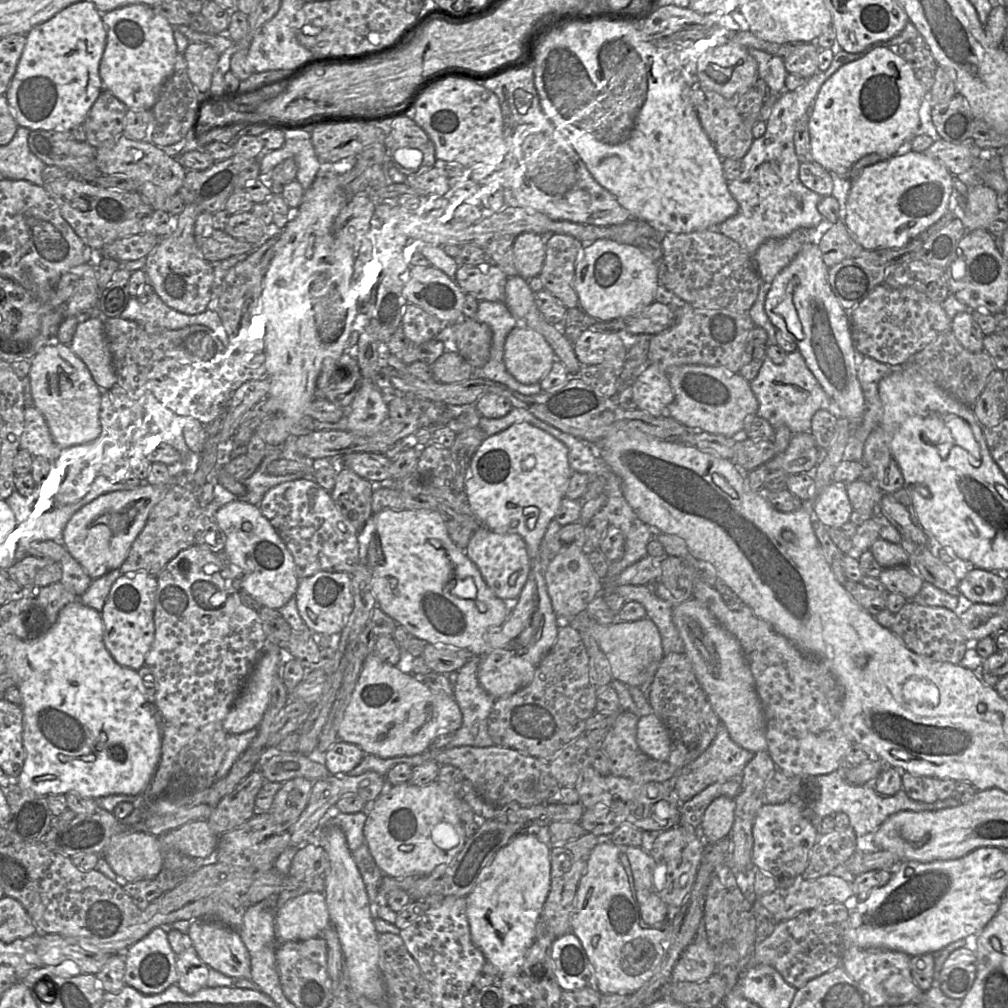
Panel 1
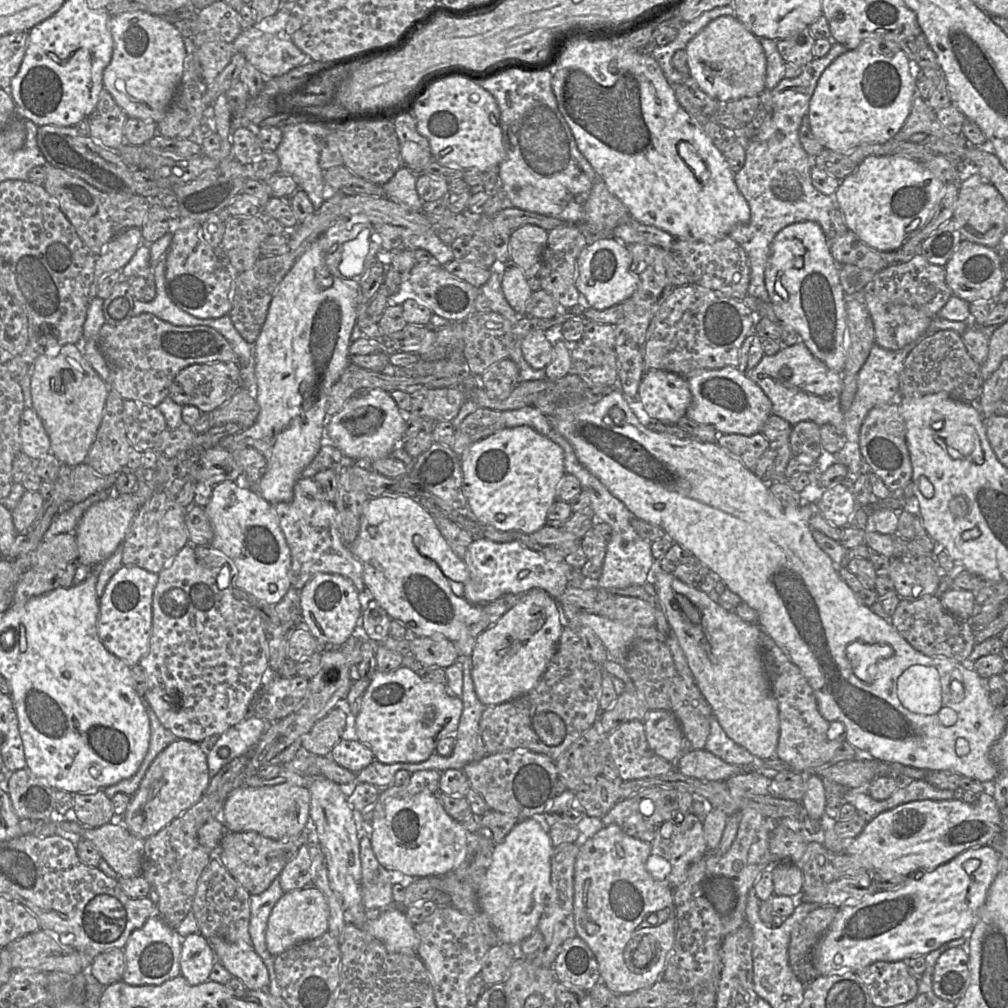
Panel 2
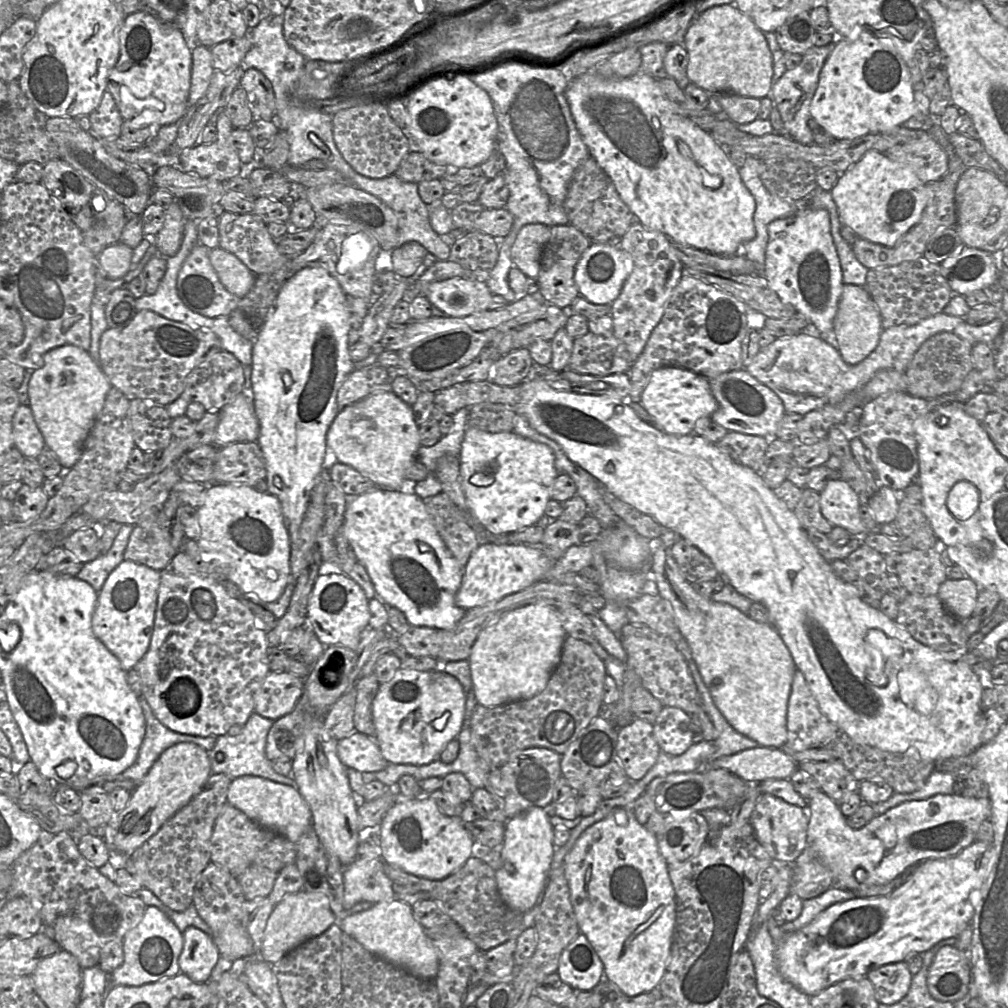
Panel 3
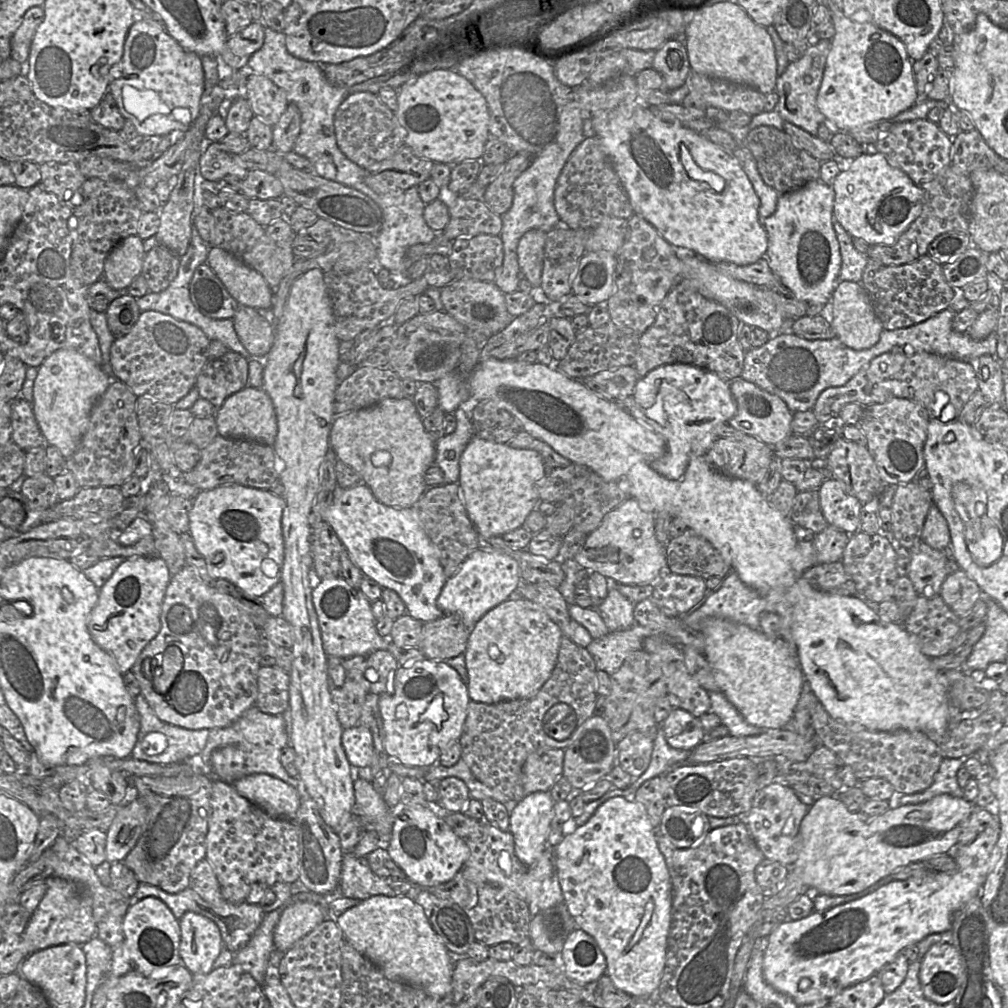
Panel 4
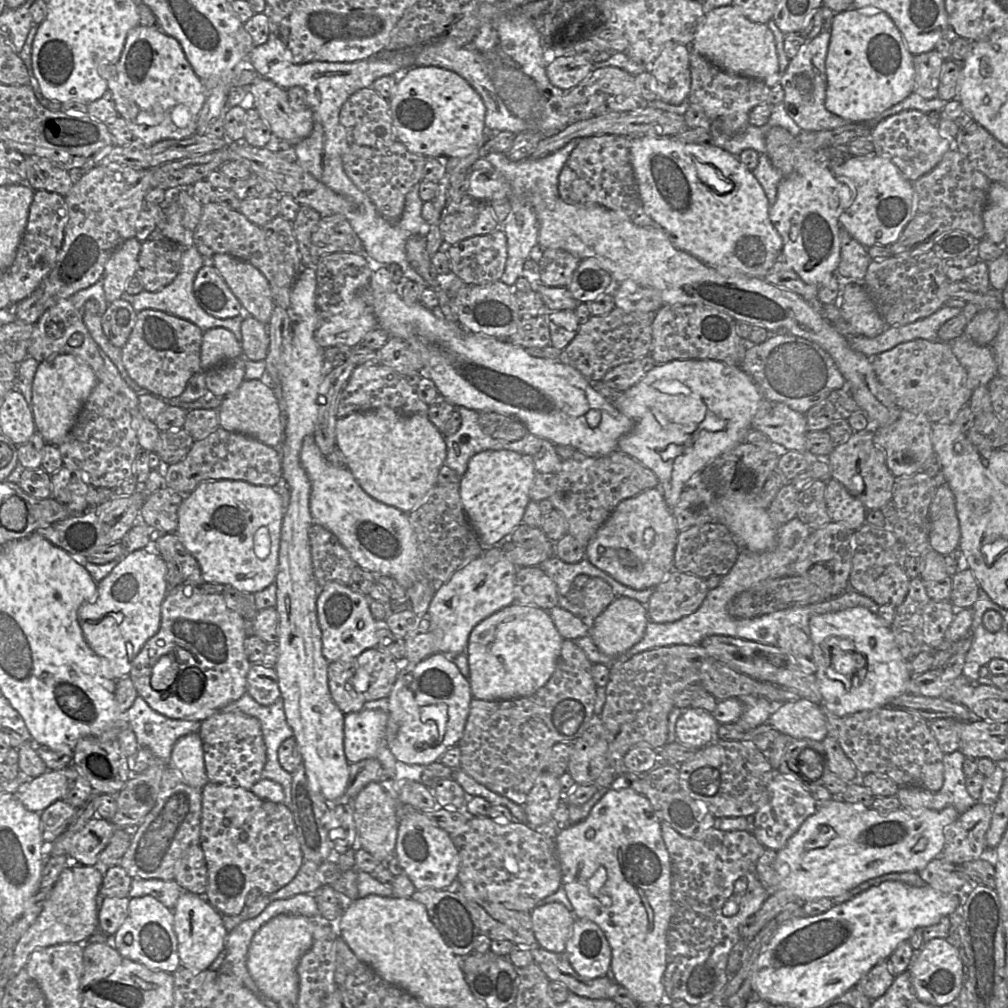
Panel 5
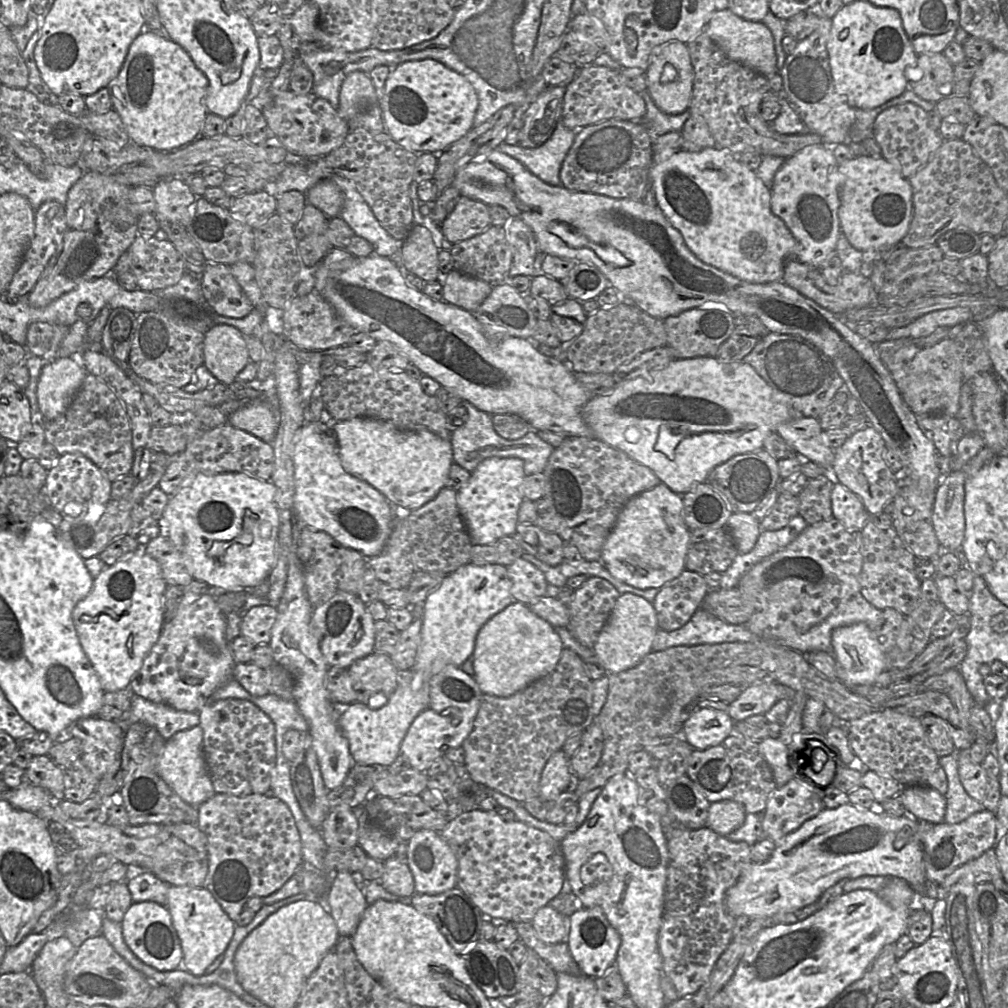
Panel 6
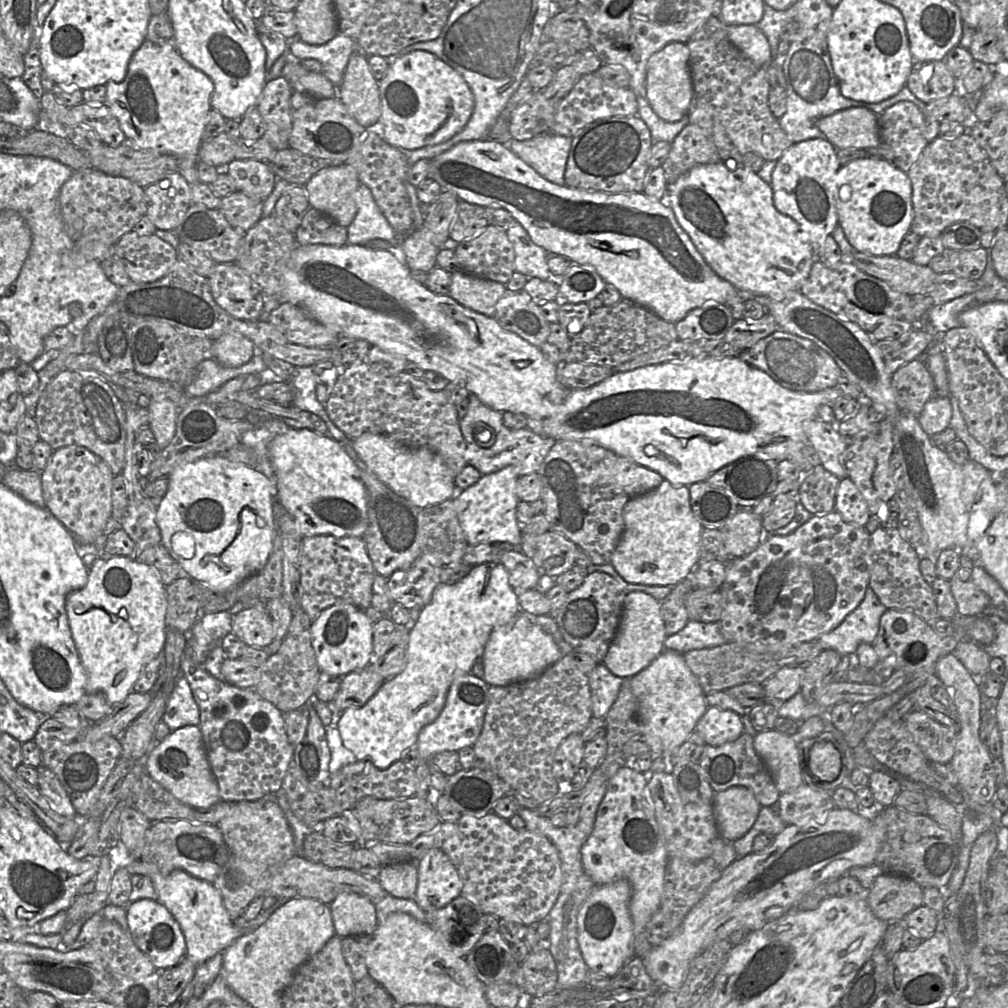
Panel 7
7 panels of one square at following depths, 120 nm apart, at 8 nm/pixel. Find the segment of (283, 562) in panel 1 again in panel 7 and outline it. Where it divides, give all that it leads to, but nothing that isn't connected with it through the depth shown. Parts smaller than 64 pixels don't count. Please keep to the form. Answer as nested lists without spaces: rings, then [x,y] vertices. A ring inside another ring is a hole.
[[[215,455],[181,464],[167,477],[168,490],[158,504],[156,523],[161,533],[161,544],[188,577],[211,589],[225,591],[234,589],[246,578],[263,569],[271,554],[276,532],[275,475],[269,479],[254,467],[232,461],[224,455]]]

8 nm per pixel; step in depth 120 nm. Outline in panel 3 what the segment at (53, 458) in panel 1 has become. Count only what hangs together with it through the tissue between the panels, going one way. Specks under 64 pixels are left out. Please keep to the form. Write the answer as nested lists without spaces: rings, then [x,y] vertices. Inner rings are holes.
[[[20,404],[12,420],[13,443],[25,458],[38,458],[46,448],[44,437],[38,428],[33,412]]]

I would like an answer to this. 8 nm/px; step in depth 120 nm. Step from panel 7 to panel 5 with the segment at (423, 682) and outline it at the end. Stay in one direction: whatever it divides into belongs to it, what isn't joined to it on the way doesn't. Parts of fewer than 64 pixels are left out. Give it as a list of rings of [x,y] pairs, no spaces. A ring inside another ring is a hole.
[[[478,556],[460,567],[447,582],[437,585],[426,617],[430,621],[438,653],[446,656],[465,653],[474,627],[516,602],[516,572],[517,567],[506,559],[485,559]],[[367,708],[344,715],[344,754],[351,764],[377,758],[394,779],[397,760],[386,742],[388,718],[387,711]]]

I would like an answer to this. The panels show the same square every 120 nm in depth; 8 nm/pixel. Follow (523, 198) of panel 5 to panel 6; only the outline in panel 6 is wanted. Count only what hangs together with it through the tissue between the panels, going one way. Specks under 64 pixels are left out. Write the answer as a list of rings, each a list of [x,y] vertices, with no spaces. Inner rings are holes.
[[[560,121],[552,136],[537,148],[501,144],[496,150],[516,159],[532,174],[551,186],[561,186],[562,164],[574,142],[576,131]],[[512,216],[502,228],[506,231],[513,256],[509,277],[538,276],[534,263],[540,251],[533,230],[520,218]]]

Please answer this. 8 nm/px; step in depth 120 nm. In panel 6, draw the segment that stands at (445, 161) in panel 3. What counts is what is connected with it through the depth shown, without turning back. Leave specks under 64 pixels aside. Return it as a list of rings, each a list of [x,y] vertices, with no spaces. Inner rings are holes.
[[[423,59],[391,68],[379,104],[385,132],[396,143],[410,152],[438,155],[473,128],[479,98],[464,76],[441,62]]]

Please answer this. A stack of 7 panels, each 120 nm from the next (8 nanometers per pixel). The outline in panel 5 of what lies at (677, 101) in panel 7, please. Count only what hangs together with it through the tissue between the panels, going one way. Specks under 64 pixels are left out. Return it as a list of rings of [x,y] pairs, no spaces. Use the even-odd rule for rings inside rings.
[[[668,43],[647,69],[653,76],[657,99],[678,105],[688,98],[691,86],[689,48],[681,43]]]

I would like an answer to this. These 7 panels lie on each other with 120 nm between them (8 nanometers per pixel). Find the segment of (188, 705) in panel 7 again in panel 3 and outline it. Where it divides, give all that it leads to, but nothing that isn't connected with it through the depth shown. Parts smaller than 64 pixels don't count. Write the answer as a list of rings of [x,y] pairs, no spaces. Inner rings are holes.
[[[138,696],[138,701],[144,714],[146,731],[137,759],[133,765],[121,773],[123,778],[139,784],[159,756],[167,748],[177,743],[191,742],[199,745],[206,751],[213,749],[217,736],[200,737],[174,732],[156,718],[144,696]]]

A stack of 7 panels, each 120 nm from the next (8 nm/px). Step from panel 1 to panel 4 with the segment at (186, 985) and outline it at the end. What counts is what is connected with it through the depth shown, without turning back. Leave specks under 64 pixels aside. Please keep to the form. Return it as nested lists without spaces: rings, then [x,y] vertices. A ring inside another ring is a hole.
[[[191,911],[179,919],[179,924],[181,963],[192,974],[211,972],[223,948],[219,927],[211,919]]]

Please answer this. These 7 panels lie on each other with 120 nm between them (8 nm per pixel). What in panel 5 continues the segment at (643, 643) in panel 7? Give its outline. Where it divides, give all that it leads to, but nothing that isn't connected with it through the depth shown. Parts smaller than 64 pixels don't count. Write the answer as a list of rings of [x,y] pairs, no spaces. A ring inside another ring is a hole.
[[[617,596],[592,622],[589,636],[602,653],[618,658],[643,638],[648,622],[645,605]]]

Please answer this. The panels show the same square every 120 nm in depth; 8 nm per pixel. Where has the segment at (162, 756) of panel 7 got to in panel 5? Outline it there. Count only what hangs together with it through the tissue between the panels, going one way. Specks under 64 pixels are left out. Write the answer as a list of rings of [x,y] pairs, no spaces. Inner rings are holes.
[[[200,732],[188,734],[177,740],[173,746],[168,767],[176,770],[187,785],[200,790],[203,789],[209,780],[205,771]]]

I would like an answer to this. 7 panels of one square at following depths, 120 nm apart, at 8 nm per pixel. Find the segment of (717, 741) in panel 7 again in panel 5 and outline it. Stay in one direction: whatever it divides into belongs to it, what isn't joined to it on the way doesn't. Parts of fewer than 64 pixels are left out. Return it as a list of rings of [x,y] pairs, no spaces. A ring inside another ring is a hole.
[[[692,708],[685,710],[677,720],[675,733],[679,743],[686,747],[703,748],[716,740],[720,724],[712,714]]]

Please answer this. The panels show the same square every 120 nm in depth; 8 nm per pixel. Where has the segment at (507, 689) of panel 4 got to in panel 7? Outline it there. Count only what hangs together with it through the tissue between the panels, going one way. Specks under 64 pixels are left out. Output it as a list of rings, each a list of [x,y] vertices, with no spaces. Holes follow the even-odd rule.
[[[519,612],[512,621],[492,630],[481,657],[483,680],[489,686],[506,686],[536,678],[562,657],[551,635],[531,623],[528,615],[532,614]]]

